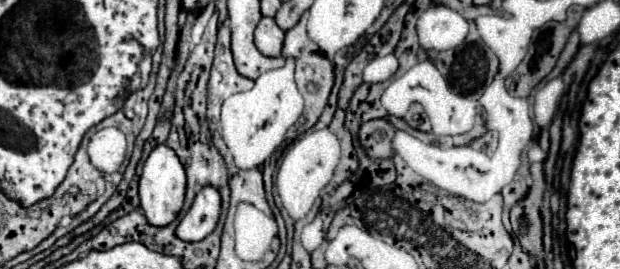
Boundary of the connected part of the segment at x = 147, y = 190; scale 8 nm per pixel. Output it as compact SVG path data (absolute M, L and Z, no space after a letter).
M166 144L154 146L148 160L144 162L144 170L140 176L140 206L142 206L148 222L152 226L170 224L178 216L178 212L184 204L184 190L186 190L186 172L184 172L184 166L180 164L176 152Z

